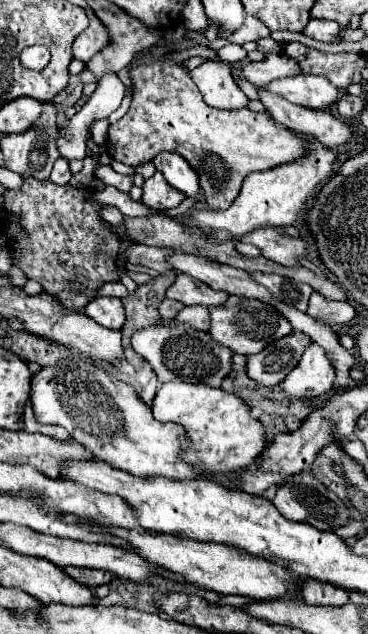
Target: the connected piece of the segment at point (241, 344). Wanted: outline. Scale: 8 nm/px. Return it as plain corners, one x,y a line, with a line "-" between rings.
231,295
223,305
211,307
209,311
211,311
209,335
215,341
219,341
221,345
229,347
233,353
243,353
243,355
259,353
271,341
281,339
281,337
285,337
285,335
289,335
293,331
291,323
273,305
261,303
257,299
247,299
247,297

